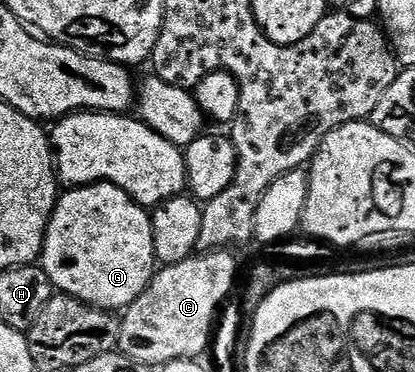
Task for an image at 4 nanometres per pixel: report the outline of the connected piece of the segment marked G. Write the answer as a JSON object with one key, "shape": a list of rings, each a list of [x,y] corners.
{"shape":[[[98,182],[90,186],[77,186],[75,188],[65,189],[56,199],[56,207],[54,208],[52,219],[48,225],[48,231],[44,237],[42,265],[44,271],[48,273],[48,278],[52,282],[53,287],[59,293],[68,294],[70,297],[82,300],[86,304],[97,306],[100,310],[111,310],[113,312],[123,311],[134,300],[138,300],[138,296],[142,296],[142,292],[152,283],[152,277],[154,277],[158,269],[156,253],[154,252],[152,220],[149,211],[145,207],[138,205],[137,202],[134,202],[125,190],[113,186],[111,182]]]}

